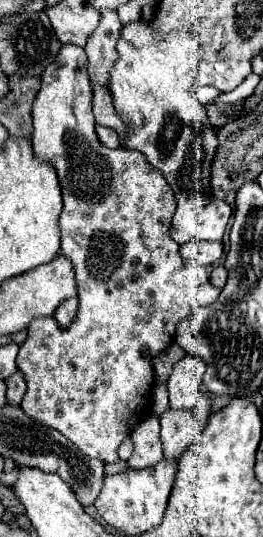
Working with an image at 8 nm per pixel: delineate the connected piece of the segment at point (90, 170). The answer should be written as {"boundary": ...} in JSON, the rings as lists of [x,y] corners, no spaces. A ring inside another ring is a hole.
{"boundary":[[[66,44],[60,48],[54,64],[50,64],[50,68],[46,68],[46,72],[42,74],[42,84],[40,90],[36,94],[34,100],[34,108],[32,108],[32,118],[34,118],[34,134],[32,134],[32,146],[34,146],[34,154],[38,158],[44,158],[48,162],[54,164],[58,178],[60,178],[60,186],[62,186],[62,196],[64,196],[64,210],[60,214],[60,240],[62,240],[62,254],[68,256],[74,264],[74,274],[76,274],[76,282],[78,282],[78,314],[72,320],[70,326],[62,328],[54,316],[48,318],[34,318],[28,326],[28,338],[26,342],[20,346],[16,364],[18,370],[22,372],[26,384],[28,384],[28,392],[22,400],[22,410],[34,418],[36,422],[50,426],[58,432],[62,432],[70,442],[74,442],[80,452],[88,454],[90,458],[98,458],[106,464],[118,462],[118,448],[122,444],[122,440],[134,430],[134,426],[138,422],[142,422],[148,412],[150,412],[150,392],[152,392],[152,380],[154,380],[154,368],[152,368],[152,360],[166,350],[172,342],[174,342],[174,332],[176,326],[182,318],[188,316],[190,308],[190,296],[196,294],[196,290],[208,282],[208,270],[198,266],[196,262],[188,262],[180,256],[178,252],[178,244],[170,238],[170,224],[172,224],[172,216],[176,212],[176,198],[174,192],[170,188],[170,184],[166,184],[166,178],[162,176],[162,172],[158,172],[154,166],[150,166],[146,162],[146,158],[136,152],[136,150],[126,150],[126,148],[116,148],[116,150],[108,150],[100,144],[96,132],[94,132],[94,116],[92,116],[92,86],[90,86],[90,76],[86,70],[86,52],[80,46],[74,44]]]}

